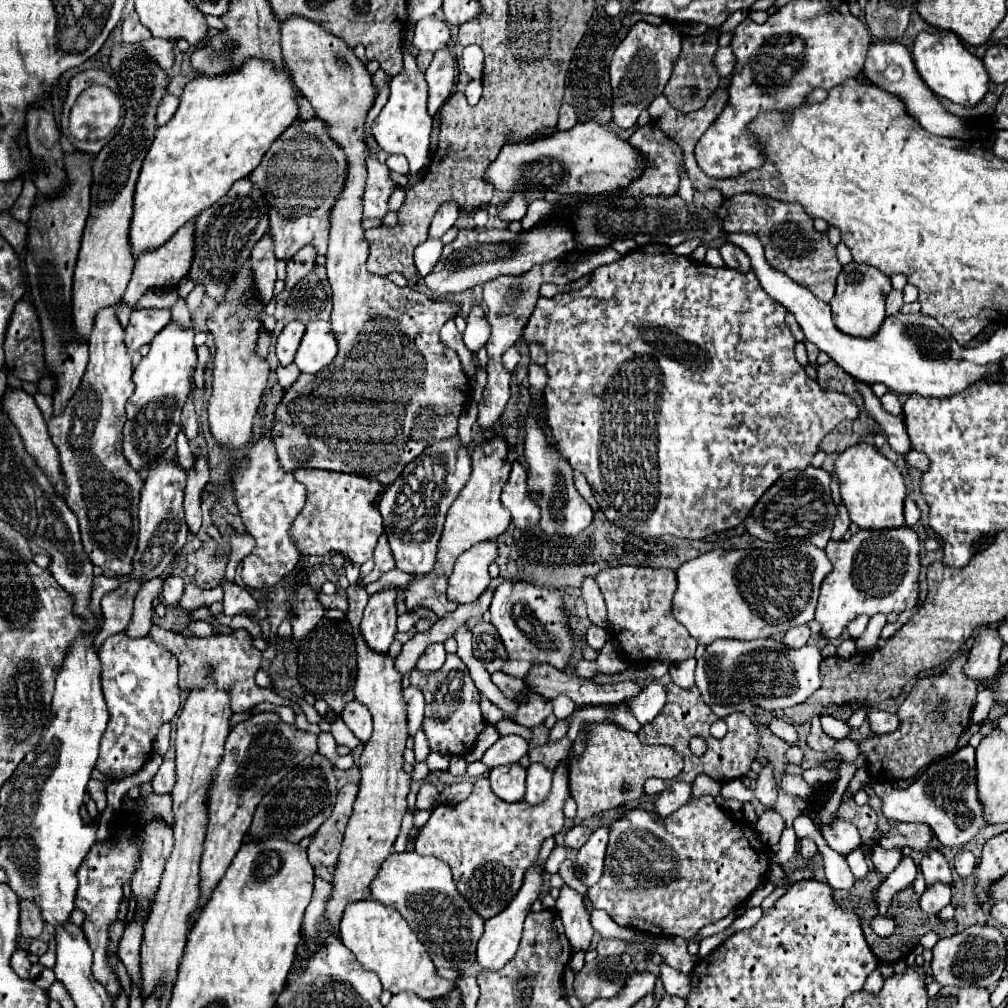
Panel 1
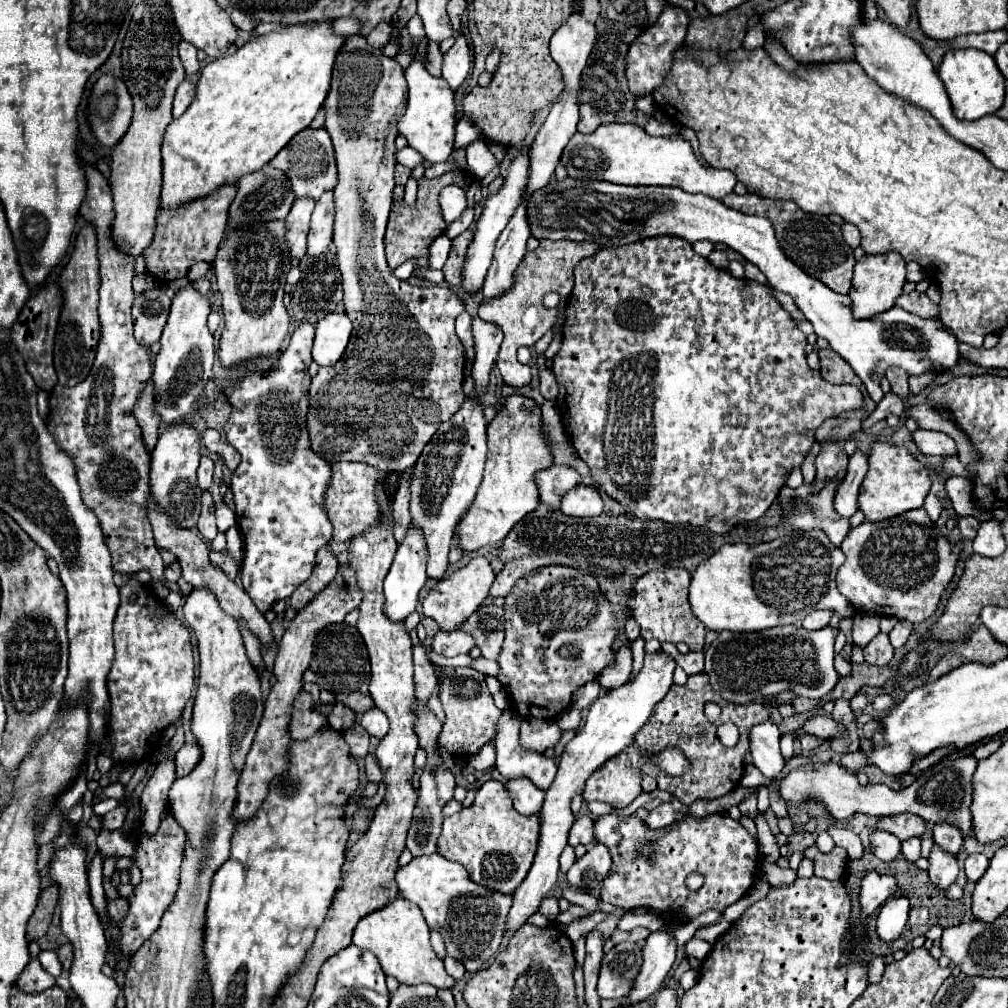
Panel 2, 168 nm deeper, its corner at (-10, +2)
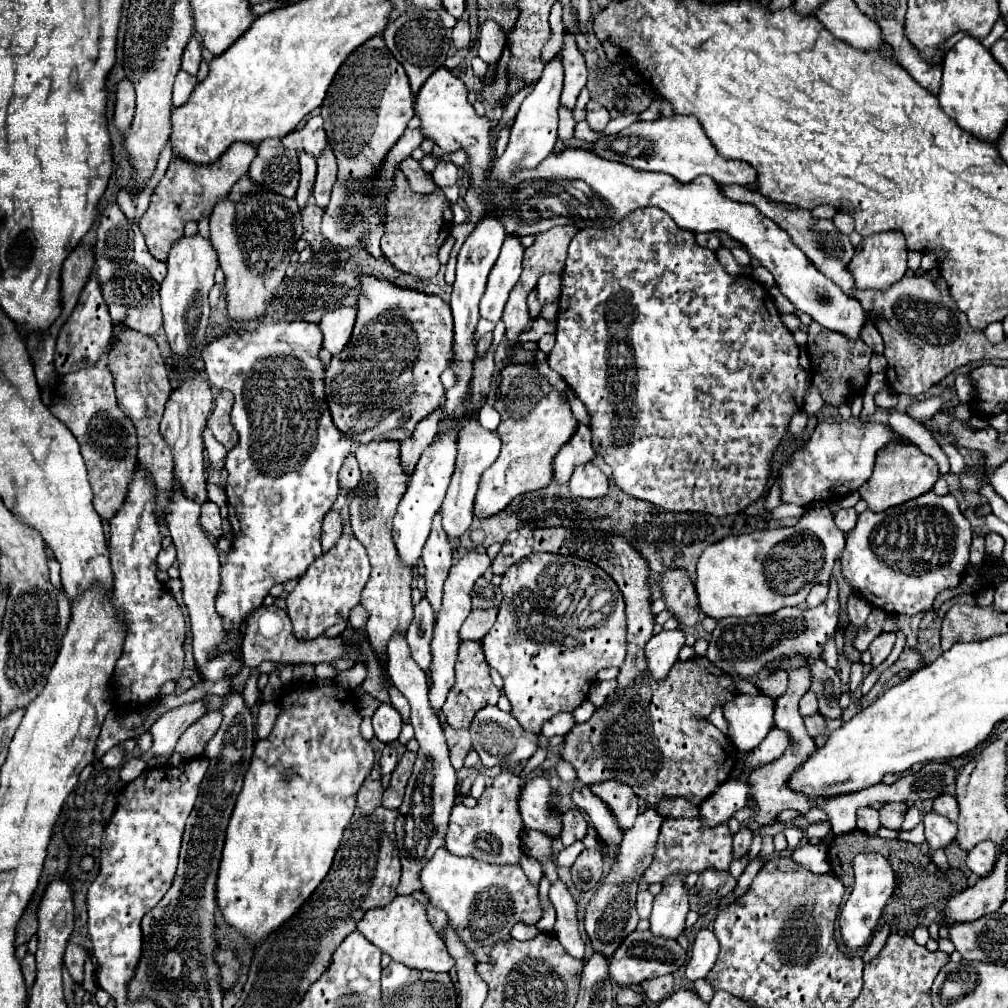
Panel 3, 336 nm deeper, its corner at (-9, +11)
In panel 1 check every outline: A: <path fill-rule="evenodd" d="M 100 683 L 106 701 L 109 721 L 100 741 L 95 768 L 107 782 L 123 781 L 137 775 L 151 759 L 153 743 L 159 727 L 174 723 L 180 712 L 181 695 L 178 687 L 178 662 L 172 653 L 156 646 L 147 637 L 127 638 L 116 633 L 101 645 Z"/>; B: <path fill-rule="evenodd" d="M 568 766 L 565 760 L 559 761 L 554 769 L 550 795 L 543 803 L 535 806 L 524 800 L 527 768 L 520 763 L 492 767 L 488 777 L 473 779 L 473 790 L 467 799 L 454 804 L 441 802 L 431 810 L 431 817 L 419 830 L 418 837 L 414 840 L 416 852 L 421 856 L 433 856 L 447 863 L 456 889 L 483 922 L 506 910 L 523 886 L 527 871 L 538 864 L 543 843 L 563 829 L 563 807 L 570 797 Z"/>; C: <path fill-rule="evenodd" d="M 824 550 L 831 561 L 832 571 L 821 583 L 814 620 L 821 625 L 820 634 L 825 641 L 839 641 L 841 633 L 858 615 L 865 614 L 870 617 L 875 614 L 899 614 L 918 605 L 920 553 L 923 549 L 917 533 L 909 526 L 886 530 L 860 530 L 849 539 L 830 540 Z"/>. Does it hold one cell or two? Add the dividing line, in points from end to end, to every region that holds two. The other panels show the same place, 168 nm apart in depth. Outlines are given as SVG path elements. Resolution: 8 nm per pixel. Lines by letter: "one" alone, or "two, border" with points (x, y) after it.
A: one
B: two, border (488, 777), (490, 788), (500, 798), (508, 802), (523, 800)
C: one

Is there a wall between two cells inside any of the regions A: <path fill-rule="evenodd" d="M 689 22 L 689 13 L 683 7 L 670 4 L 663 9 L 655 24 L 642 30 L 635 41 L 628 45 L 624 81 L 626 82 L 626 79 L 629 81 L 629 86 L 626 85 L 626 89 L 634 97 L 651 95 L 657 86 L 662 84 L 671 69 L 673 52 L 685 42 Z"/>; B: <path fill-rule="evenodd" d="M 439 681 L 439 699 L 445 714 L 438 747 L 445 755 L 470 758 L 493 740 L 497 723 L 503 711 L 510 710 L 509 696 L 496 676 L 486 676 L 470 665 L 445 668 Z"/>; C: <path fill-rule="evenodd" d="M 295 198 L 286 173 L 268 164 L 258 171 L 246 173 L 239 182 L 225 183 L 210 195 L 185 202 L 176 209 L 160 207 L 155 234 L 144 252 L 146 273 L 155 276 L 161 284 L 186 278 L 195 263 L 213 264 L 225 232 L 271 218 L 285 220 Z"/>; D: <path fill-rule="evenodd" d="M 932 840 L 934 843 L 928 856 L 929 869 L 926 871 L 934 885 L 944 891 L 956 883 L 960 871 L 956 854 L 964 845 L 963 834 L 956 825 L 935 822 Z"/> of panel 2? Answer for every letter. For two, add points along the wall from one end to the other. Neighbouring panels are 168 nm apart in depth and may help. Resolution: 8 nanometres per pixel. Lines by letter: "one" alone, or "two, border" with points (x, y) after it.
A: one
B: two, border (486, 676), (486, 687), (494, 704), (502, 711)
C: two, border (238, 182), (237, 190), (228, 208), (228, 229)
D: two, border (934, 842), (945, 850), (955, 855)

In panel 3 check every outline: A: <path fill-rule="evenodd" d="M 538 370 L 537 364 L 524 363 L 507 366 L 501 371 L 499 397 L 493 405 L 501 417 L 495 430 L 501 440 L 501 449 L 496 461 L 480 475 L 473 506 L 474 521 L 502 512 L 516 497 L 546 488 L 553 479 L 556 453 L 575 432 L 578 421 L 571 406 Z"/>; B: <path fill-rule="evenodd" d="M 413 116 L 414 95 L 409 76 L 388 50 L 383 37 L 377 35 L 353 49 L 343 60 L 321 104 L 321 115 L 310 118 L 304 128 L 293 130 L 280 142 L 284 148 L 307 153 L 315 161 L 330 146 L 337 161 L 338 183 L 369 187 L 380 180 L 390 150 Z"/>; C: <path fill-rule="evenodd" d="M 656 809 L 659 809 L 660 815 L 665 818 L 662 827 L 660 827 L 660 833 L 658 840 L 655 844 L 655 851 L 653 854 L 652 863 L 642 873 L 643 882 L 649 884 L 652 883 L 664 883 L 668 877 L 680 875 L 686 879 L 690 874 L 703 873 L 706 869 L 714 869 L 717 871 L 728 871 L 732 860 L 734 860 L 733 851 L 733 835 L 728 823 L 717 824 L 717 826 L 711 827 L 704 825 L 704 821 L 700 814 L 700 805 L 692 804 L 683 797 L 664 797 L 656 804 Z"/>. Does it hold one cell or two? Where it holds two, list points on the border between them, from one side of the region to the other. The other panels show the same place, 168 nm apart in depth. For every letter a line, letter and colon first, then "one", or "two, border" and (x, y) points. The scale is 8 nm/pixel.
A: one
B: two, border (321, 115), (326, 140), (329, 145)
C: two, border (698, 815), (693, 817), (668, 816), (665, 819)

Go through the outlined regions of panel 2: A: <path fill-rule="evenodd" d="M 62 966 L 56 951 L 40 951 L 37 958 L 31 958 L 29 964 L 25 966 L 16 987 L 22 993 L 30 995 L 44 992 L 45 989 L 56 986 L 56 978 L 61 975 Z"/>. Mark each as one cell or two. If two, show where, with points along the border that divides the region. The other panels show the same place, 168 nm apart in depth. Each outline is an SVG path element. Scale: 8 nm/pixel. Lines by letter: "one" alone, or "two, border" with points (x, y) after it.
A: two, border (35, 958), (44, 968), (55, 978)

